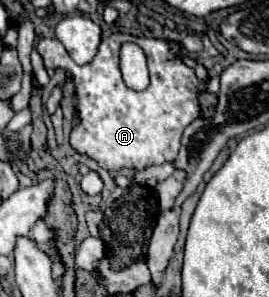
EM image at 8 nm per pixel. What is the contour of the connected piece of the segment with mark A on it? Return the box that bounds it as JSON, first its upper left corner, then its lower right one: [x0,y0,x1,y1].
[37,33,199,171]

